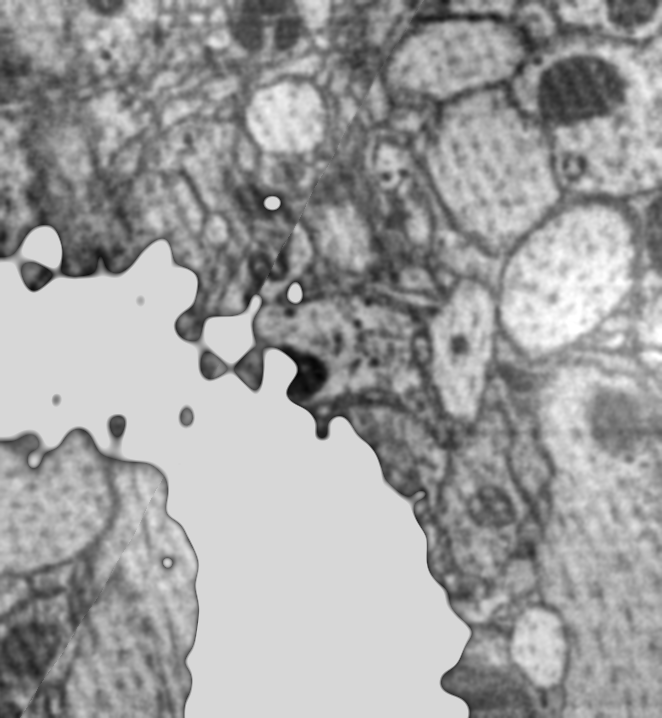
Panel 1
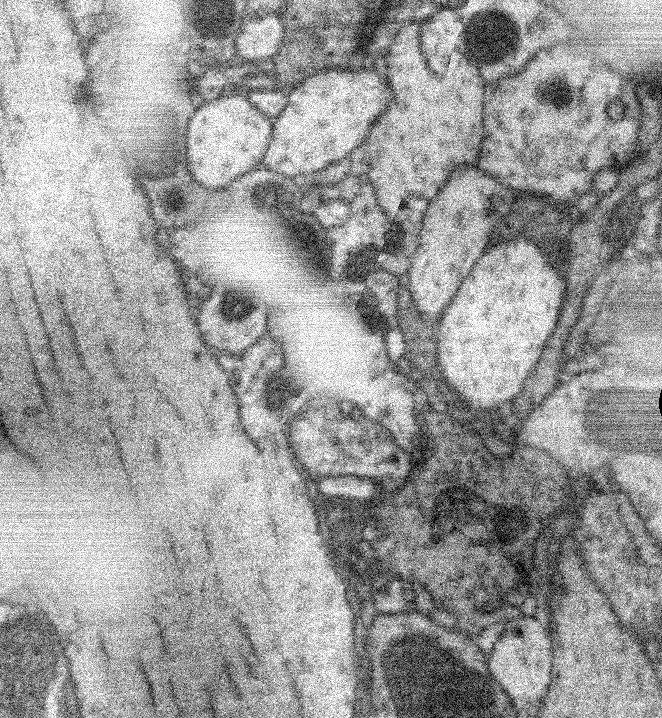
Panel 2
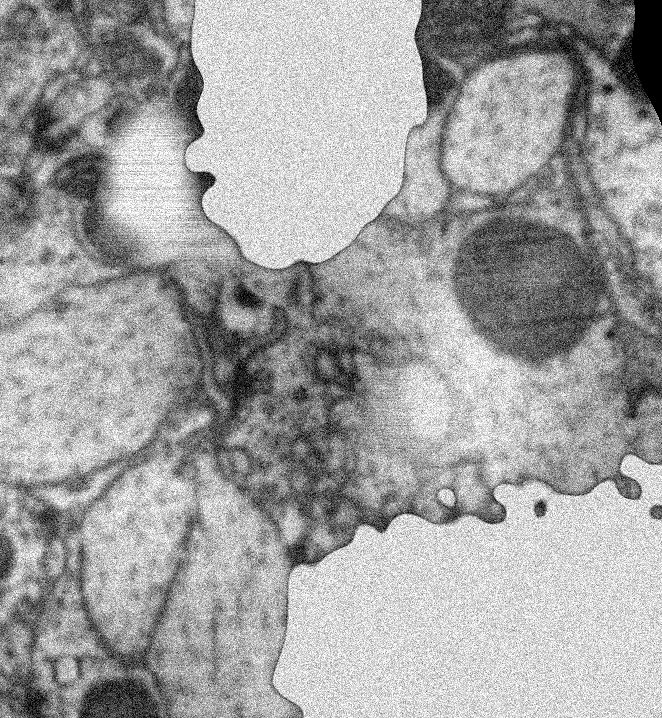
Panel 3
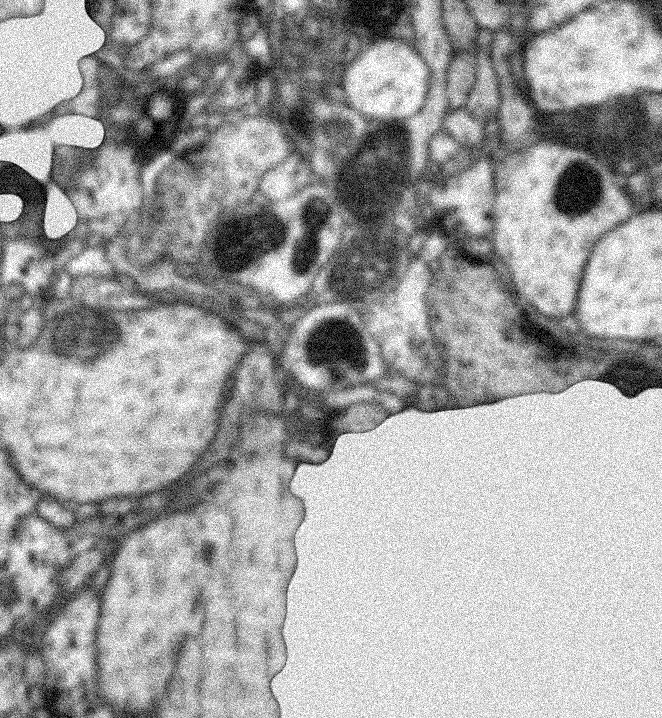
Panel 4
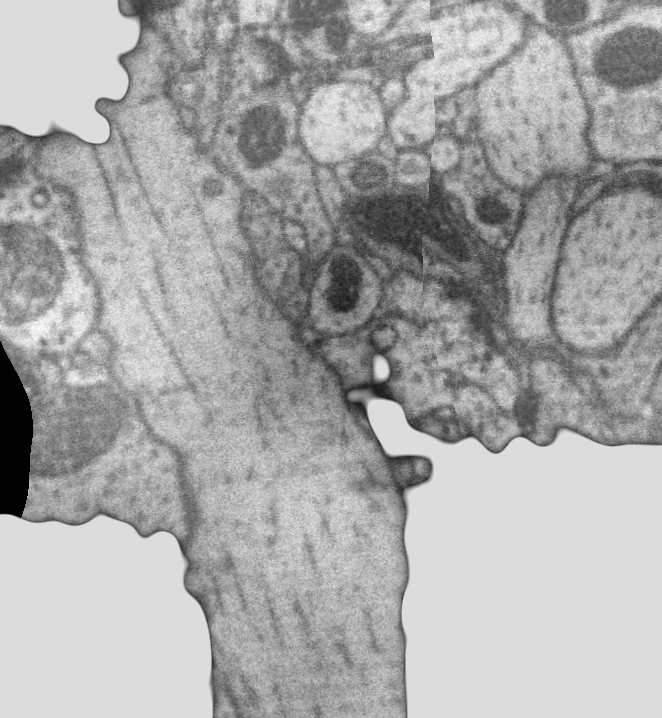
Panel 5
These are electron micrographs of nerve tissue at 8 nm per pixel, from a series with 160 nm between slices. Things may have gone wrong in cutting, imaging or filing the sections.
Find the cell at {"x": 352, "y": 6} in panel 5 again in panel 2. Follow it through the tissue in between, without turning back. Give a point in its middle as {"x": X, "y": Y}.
{"x": 260, "y": 37}

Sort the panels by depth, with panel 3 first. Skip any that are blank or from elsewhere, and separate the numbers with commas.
3, 4, 1, 5, 2

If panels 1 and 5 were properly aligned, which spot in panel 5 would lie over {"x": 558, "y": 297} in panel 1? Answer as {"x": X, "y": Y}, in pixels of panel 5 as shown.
{"x": 617, "y": 262}

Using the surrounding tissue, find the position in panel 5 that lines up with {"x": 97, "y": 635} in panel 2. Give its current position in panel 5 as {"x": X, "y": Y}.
{"x": 227, "y": 630}

